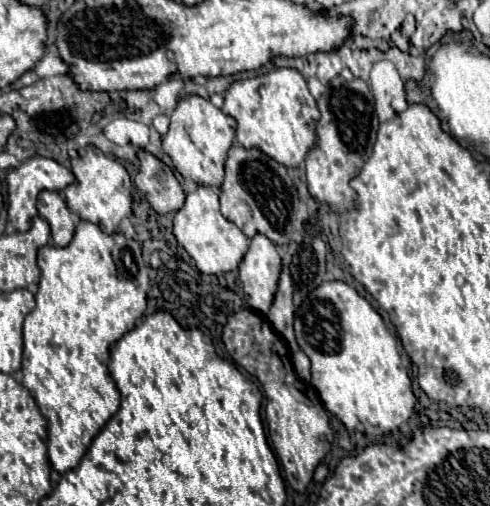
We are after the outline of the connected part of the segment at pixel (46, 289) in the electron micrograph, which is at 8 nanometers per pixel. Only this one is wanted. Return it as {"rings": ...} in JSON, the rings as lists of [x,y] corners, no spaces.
{"rings":[[[78,221],[74,237],[66,247],[44,245],[38,249],[40,281],[36,307],[24,319],[24,353],[22,353],[22,385],[34,397],[48,427],[48,457],[58,473],[74,469],[92,439],[102,431],[106,421],[118,411],[120,393],[108,373],[108,351],[146,311],[148,277],[142,265],[140,245],[124,237],[122,231],[104,233],[90,221]]]}

